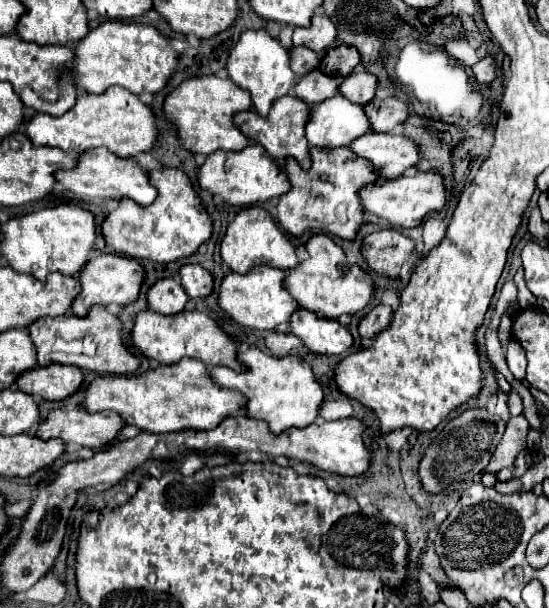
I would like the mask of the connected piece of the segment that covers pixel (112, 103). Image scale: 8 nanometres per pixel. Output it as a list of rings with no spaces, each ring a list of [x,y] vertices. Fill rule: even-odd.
[[[112,86],[102,94],[80,94],[74,108],[70,108],[64,116],[56,118],[38,112],[30,120],[26,120],[24,126],[26,136],[32,138],[34,144],[56,146],[72,156],[90,148],[104,146],[120,158],[130,158],[140,152],[148,152],[156,140],[152,110],[142,104],[138,96],[120,86]]]

